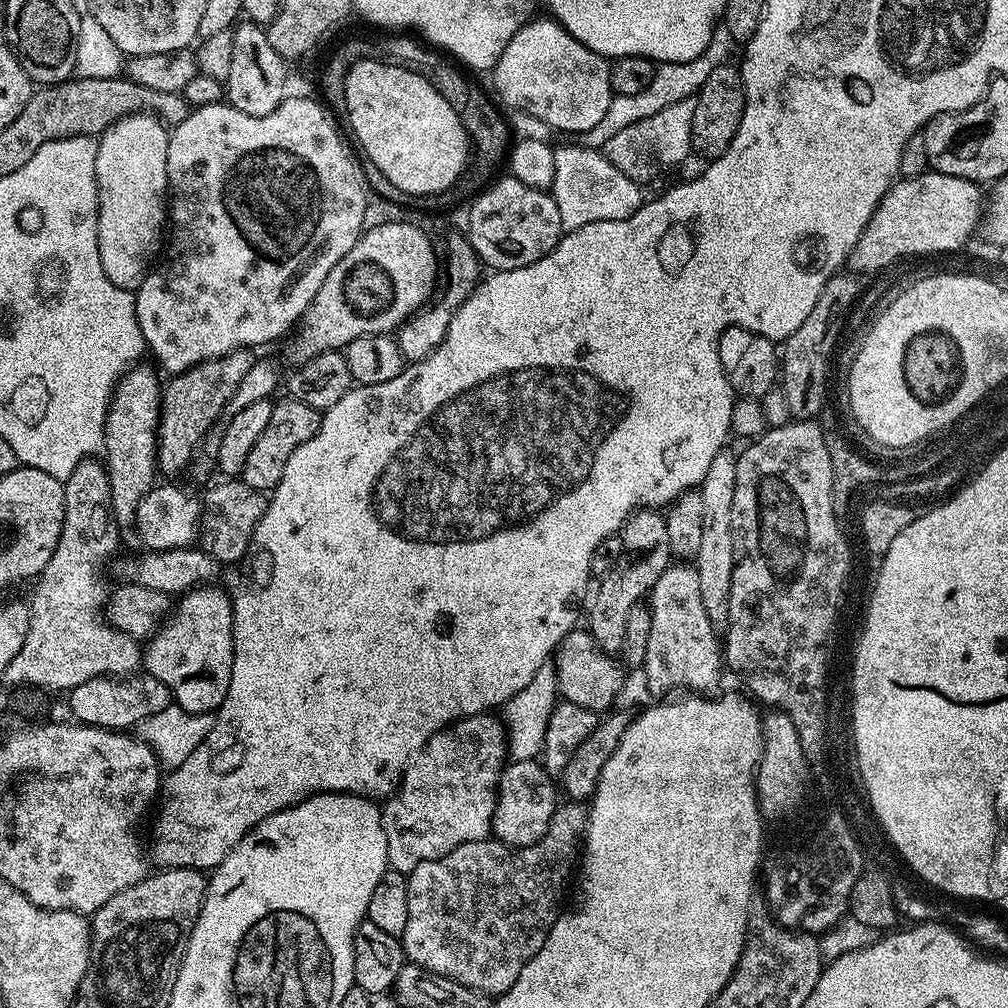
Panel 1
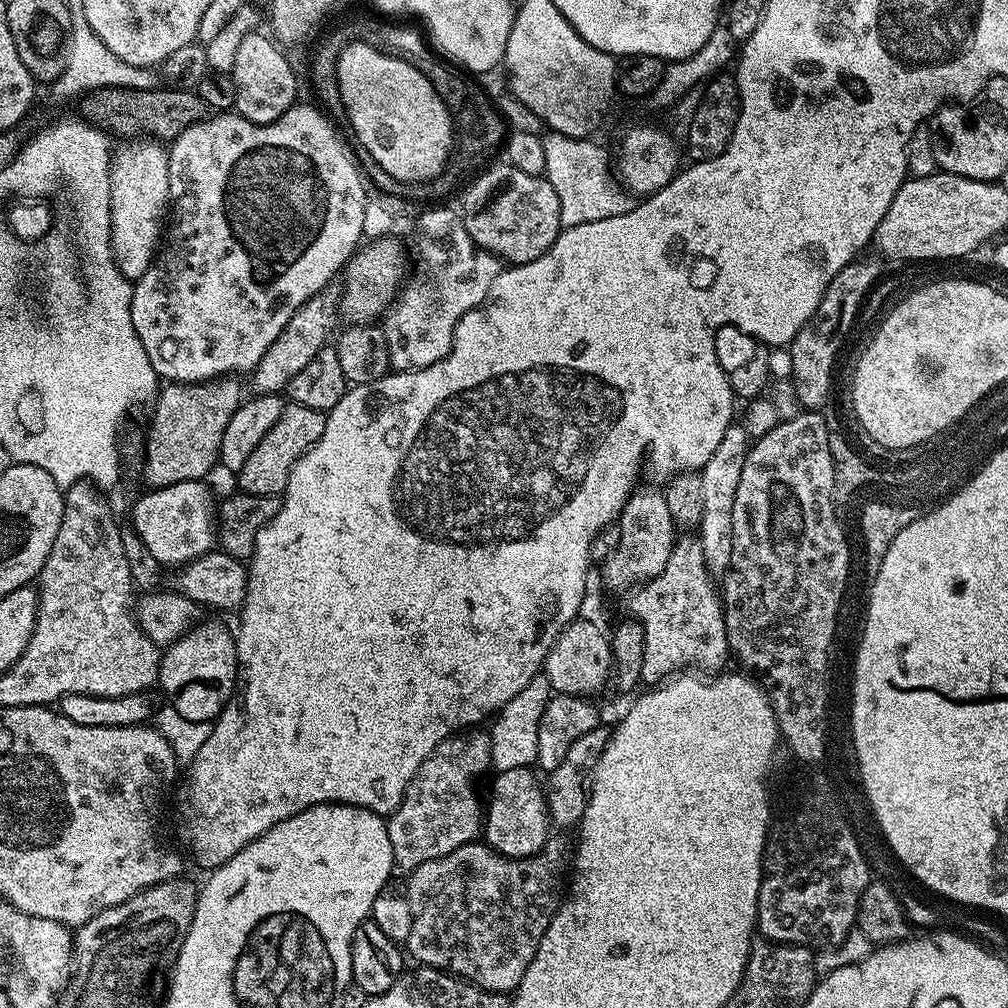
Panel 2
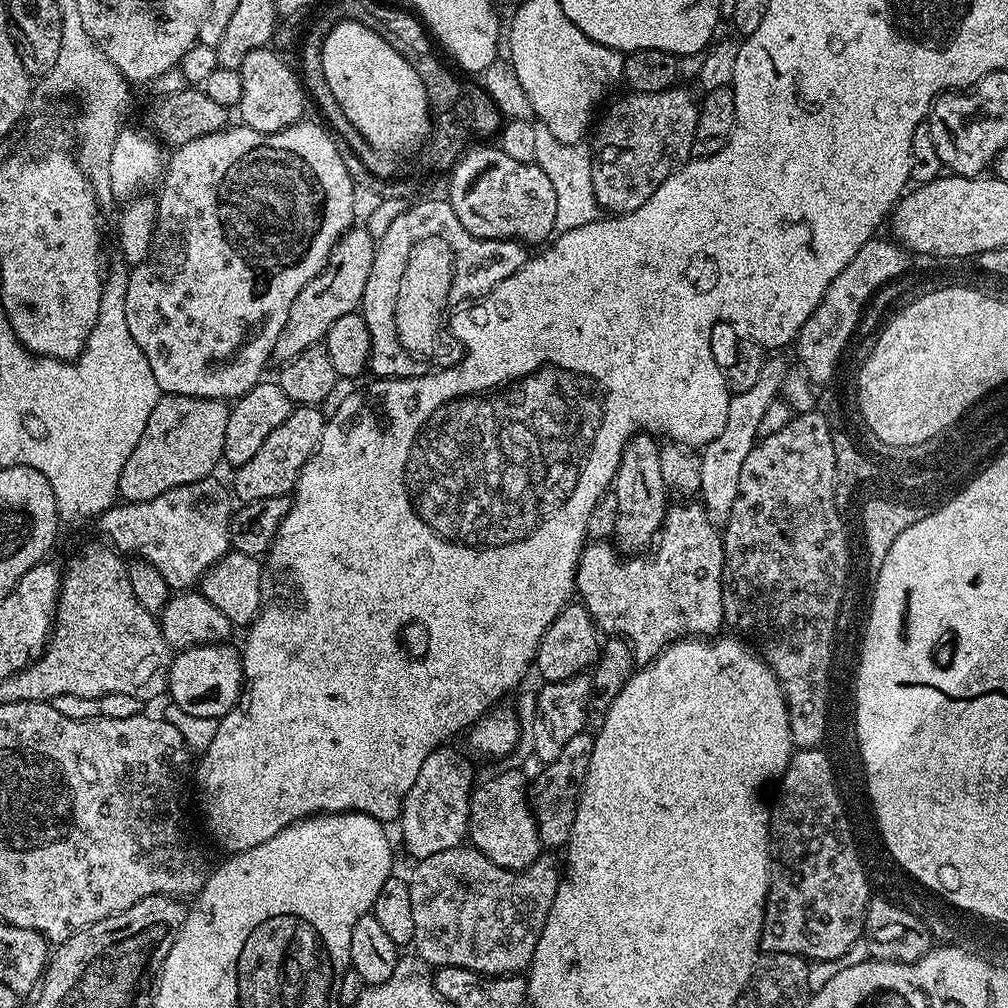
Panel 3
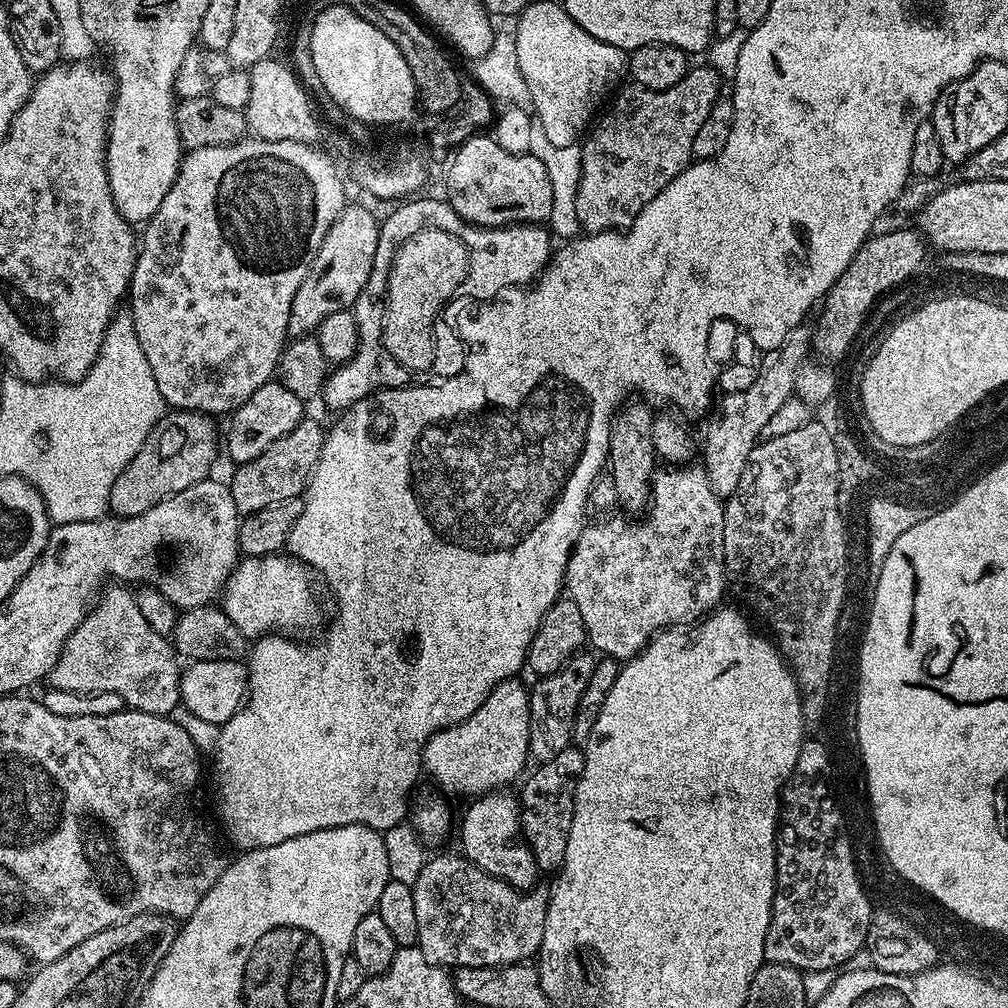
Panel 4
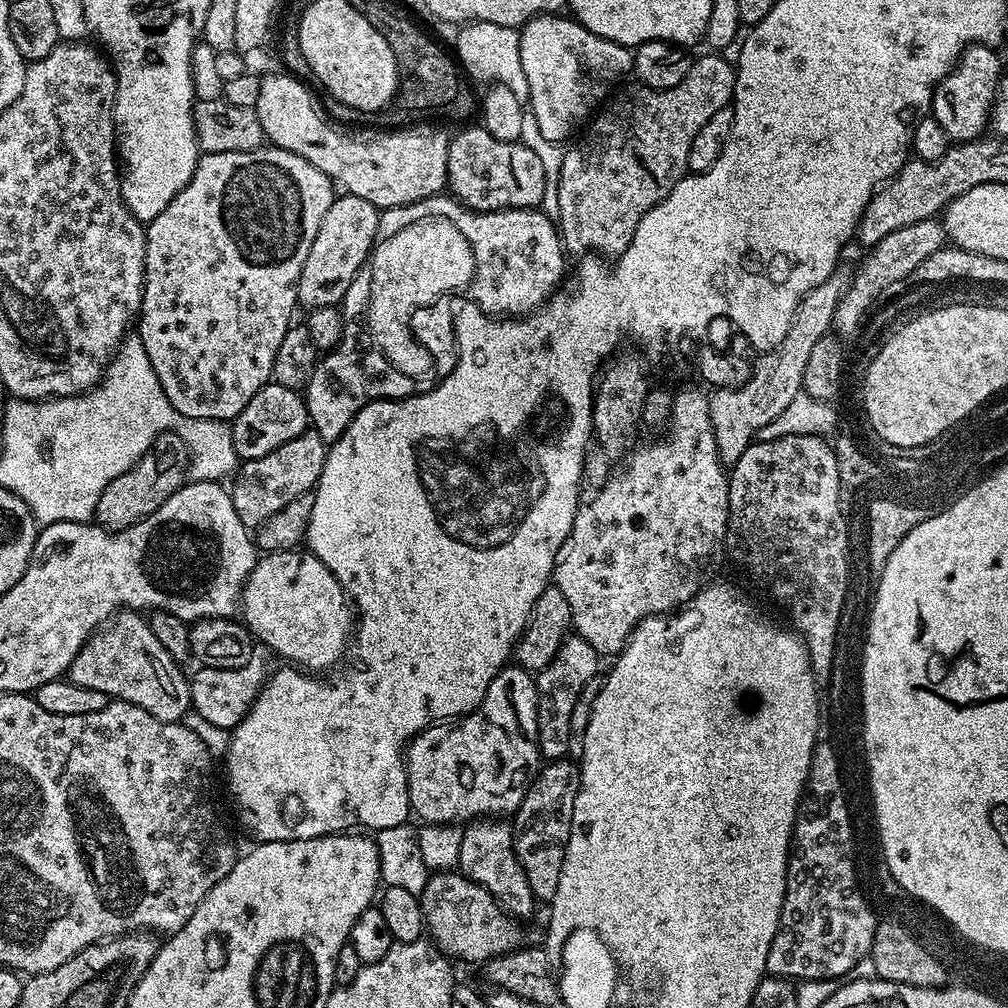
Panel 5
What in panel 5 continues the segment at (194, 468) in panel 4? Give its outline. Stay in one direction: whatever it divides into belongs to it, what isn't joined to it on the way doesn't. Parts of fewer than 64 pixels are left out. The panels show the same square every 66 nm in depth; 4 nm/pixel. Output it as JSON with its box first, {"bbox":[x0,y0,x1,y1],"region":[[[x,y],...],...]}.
{"bbox":[95,438,186,532],"region":[[[172,438],[169,444],[161,443],[159,447],[151,452],[147,452],[139,462],[126,474],[114,478],[102,490],[102,494],[96,503],[95,523],[102,528],[107,528],[110,532],[121,532],[130,526],[134,526],[142,518],[154,514],[170,494],[174,494],[180,488],[182,477],[186,472],[186,448],[179,439]]]}

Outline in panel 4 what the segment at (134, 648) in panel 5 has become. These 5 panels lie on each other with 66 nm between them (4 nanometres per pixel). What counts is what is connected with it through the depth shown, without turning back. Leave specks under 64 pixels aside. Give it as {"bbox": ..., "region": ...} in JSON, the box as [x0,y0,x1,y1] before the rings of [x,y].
{"bbox":[46,586,181,716],"region":[[[112,586],[99,593],[95,604],[88,610],[88,615],[70,634],[64,644],[58,662],[50,670],[46,678],[51,687],[71,692],[109,692],[118,694],[129,709],[137,712],[149,712],[155,716],[168,716],[173,710],[181,707],[180,674],[181,665],[176,665],[178,653],[170,643],[169,637],[154,634],[150,630],[150,622],[142,618],[142,610],[138,610],[138,602],[133,589],[128,586]]]}

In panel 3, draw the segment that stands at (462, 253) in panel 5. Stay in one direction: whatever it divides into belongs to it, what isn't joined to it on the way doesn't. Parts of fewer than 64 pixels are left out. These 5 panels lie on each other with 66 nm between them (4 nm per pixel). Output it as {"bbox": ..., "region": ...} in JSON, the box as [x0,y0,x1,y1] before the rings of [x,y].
{"bbox":[396,238,453,357],"region":[[[429,238],[419,243],[415,255],[406,262],[399,291],[396,292],[398,319],[398,338],[402,348],[413,348],[414,354],[423,357],[425,353],[420,349],[420,340],[442,340],[440,323],[445,321],[441,309],[449,309],[453,255],[446,242],[436,238]]]}

